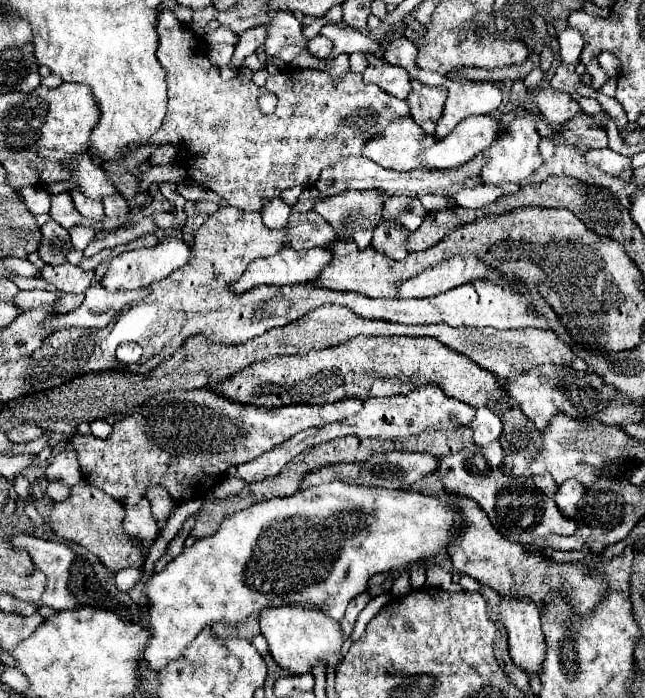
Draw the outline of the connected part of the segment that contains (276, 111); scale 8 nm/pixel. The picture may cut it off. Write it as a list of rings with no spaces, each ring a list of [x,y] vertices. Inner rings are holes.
[[[162,10],[162,12],[160,12],[160,16],[158,16],[158,36],[160,36],[158,60],[160,60],[162,68],[166,70],[166,76],[168,76],[168,112],[166,112],[166,118],[164,118],[160,130],[150,138],[150,144],[172,144],[172,146],[176,146],[176,148],[178,148],[178,144],[180,144],[178,162],[180,162],[184,168],[198,168],[198,170],[202,170],[202,172],[208,176],[208,186],[206,186],[206,188],[210,188],[212,192],[220,194],[230,206],[234,206],[234,208],[238,208],[238,210],[244,210],[244,212],[258,212],[258,210],[262,208],[262,198],[268,198],[268,200],[280,198],[280,194],[282,194],[284,190],[292,188],[292,186],[298,186],[298,184],[300,184],[300,186],[312,186],[312,184],[318,180],[318,176],[320,176],[320,172],[322,172],[324,168],[328,168],[330,164],[338,162],[340,158],[346,158],[346,156],[360,156],[364,144],[366,144],[370,138],[374,138],[376,134],[380,134],[392,120],[402,118],[402,116],[410,116],[410,108],[408,108],[408,102],[406,102],[406,100],[398,100],[396,96],[386,94],[382,88],[378,88],[378,86],[374,86],[374,84],[366,84],[366,82],[362,80],[362,74],[354,74],[354,72],[350,72],[350,74],[346,74],[346,76],[342,76],[342,78],[336,78],[336,76],[330,76],[330,74],[326,74],[326,72],[322,72],[322,70],[298,70],[298,68],[292,68],[292,70],[288,70],[288,72],[278,72],[278,74],[274,74],[274,76],[268,76],[264,87],[259,87],[254,84],[254,82],[242,84],[242,80],[224,80],[224,78],[220,76],[220,68],[214,66],[214,64],[210,64],[210,60],[208,60],[208,56],[206,56],[206,42],[204,42],[204,38],[198,38],[198,36],[192,34],[188,28],[184,28],[184,24],[180,24],[180,22],[176,20],[176,16],[174,16],[172,10]],[[210,120],[216,120],[216,122],[224,120],[224,122],[228,122],[226,132],[218,134],[216,128],[210,128],[210,126],[214,126]]]

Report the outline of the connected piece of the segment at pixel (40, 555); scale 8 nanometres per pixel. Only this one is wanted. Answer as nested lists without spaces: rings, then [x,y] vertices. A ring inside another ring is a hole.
[[[14,534],[14,538],[10,538],[10,546],[14,550],[28,552],[34,566],[46,574],[48,586],[44,590],[42,604],[54,610],[70,610],[79,606],[67,588],[74,552],[66,544],[32,538],[28,534]]]

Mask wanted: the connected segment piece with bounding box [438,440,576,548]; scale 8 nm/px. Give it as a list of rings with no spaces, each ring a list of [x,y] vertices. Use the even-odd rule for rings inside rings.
[[[494,440],[490,446],[476,446],[476,444],[470,444],[470,448],[464,448],[462,452],[456,452],[454,456],[446,456],[440,460],[440,468],[438,468],[438,474],[440,474],[440,480],[444,482],[446,486],[446,492],[448,494],[454,494],[454,496],[466,496],[466,498],[472,498],[474,502],[478,502],[478,506],[488,514],[490,522],[494,524],[494,528],[498,528],[498,532],[502,532],[502,536],[506,536],[510,542],[520,542],[520,544],[536,544],[540,548],[546,548],[542,546],[544,540],[548,540],[548,536],[552,534],[558,534],[558,536],[572,536],[574,530],[576,530],[576,522],[566,518],[556,502],[552,498],[548,498],[546,494],[542,494],[540,488],[536,488],[534,480],[532,478],[516,478],[516,476],[510,476],[506,474],[504,470],[504,450],[500,446],[498,440]]]

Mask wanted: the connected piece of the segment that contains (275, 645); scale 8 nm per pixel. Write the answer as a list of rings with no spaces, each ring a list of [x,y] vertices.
[[[270,608],[260,614],[260,628],[268,640],[272,658],[292,674],[308,674],[312,668],[322,662],[326,670],[336,668],[342,662],[342,628],[334,624],[326,614],[318,612],[318,608],[294,608],[280,610]]]

